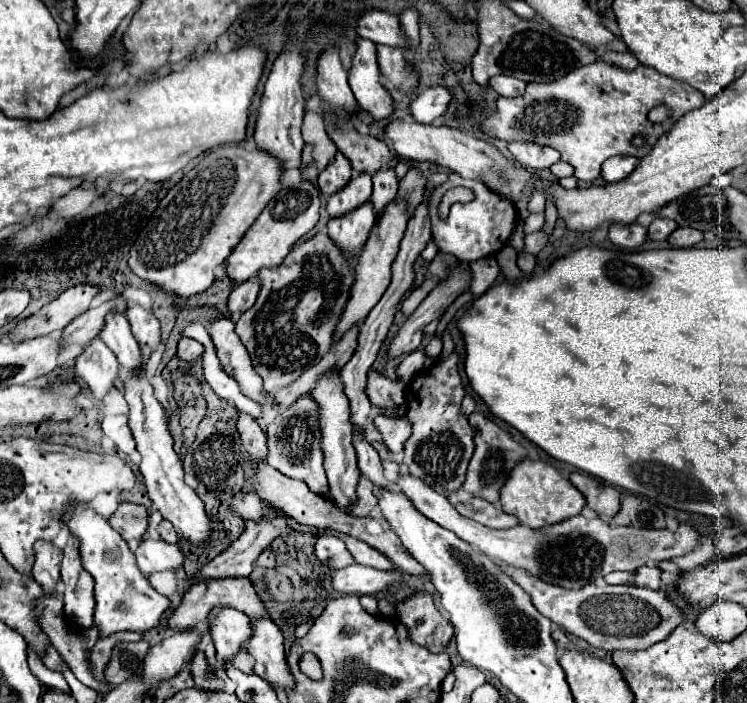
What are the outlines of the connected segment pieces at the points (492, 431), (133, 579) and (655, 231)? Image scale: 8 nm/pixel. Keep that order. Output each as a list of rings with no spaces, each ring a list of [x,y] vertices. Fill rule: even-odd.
[[[474,411],[470,417],[470,427],[474,429],[474,443],[476,443],[476,451],[470,459],[470,465],[468,465],[468,475],[466,475],[466,483],[464,483],[464,489],[474,495],[474,497],[482,497],[490,503],[496,503],[500,499],[500,489],[504,487],[504,483],[508,481],[510,477],[510,471],[522,461],[528,457],[526,449],[522,445],[518,445],[508,431],[500,429],[492,419],[486,419],[482,413]]]
[[[72,501],[70,517],[66,521],[70,533],[80,541],[80,557],[84,569],[94,577],[94,595],[96,595],[96,613],[94,621],[104,635],[116,631],[148,631],[158,627],[162,615],[168,609],[168,599],[154,591],[148,579],[136,567],[134,553],[128,549],[126,541],[108,525],[106,517],[98,515],[90,505]]]
[[[654,219],[652,223],[650,223],[650,227],[648,227],[648,237],[652,239],[652,241],[666,241],[668,239],[668,235],[676,229],[678,225],[676,225],[676,221],[672,221],[672,219]]]

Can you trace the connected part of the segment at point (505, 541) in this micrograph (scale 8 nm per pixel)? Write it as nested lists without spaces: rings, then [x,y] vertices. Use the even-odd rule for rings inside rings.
[[[400,473],[398,475],[398,489],[410,497],[414,507],[428,517],[430,521],[438,523],[444,529],[454,531],[462,541],[478,547],[482,553],[496,557],[500,561],[506,561],[510,565],[522,567],[528,573],[534,573],[542,577],[544,581],[550,581],[560,587],[578,589],[596,577],[604,577],[612,571],[634,571],[642,565],[658,565],[660,561],[668,561],[680,555],[686,555],[694,551],[700,543],[700,533],[688,525],[680,523],[676,531],[670,529],[646,529],[646,527],[612,527],[600,517],[586,519],[582,515],[570,517],[562,523],[542,527],[542,529],[528,529],[528,527],[512,527],[512,529],[490,529],[484,527],[468,517],[462,517],[450,501],[444,497],[444,493],[434,491],[428,487],[422,479]]]

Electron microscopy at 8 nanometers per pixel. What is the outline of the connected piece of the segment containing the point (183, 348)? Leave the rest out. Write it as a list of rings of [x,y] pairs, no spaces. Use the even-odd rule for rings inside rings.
[[[182,337],[180,343],[178,343],[178,357],[184,359],[184,361],[190,361],[190,363],[196,361],[202,355],[202,351],[204,351],[204,347],[194,339]]]

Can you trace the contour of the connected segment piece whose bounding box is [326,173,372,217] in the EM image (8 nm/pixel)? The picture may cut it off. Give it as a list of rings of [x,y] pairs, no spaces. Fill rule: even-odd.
[[[368,173],[354,175],[338,193],[332,193],[328,197],[328,215],[336,217],[338,213],[346,213],[350,209],[356,209],[362,205],[362,201],[368,201],[372,195],[372,177]]]

